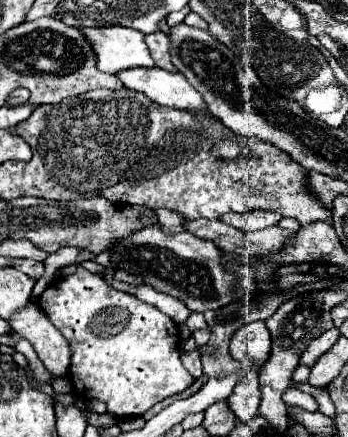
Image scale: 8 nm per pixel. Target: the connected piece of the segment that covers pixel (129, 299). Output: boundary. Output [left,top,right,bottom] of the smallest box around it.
[39,267,193,417]

